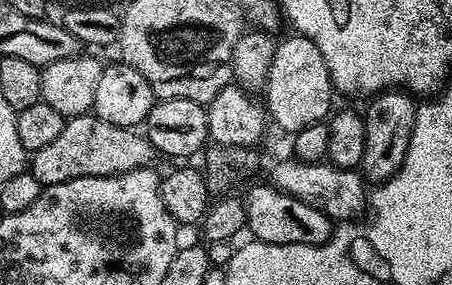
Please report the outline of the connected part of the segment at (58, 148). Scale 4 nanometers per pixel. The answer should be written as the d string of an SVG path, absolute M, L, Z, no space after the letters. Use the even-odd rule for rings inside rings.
M87 113L67 118L59 135L49 145L44 145L44 149L33 152L28 170L34 174L36 181L51 187L89 175L104 177L146 169L153 164L150 163L153 159L156 159L156 152L145 134L128 127L113 127L97 115Z

